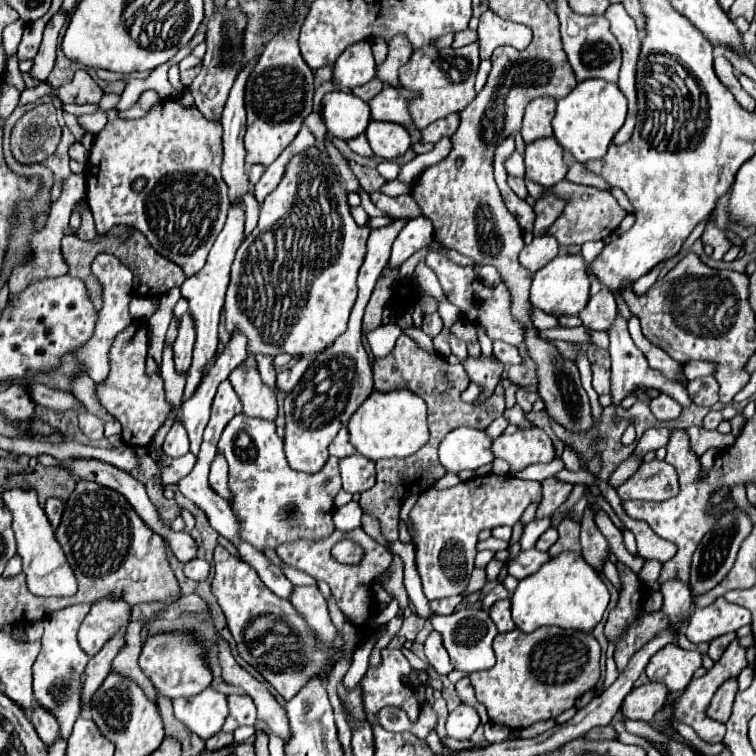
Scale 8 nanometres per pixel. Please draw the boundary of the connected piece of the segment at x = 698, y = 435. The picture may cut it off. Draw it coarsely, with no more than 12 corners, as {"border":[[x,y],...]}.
{"border":[[687,427],[691,451],[701,457],[713,447],[731,447],[735,437]]}

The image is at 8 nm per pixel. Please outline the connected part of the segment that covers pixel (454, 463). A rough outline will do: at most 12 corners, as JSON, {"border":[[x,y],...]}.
{"border":[[457,427],[439,447],[447,471],[491,463],[493,437]]}

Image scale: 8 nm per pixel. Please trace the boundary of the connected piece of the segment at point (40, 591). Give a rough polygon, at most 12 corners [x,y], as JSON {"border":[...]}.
{"border":[[7,489],[17,553],[33,595],[77,591],[35,489]]}

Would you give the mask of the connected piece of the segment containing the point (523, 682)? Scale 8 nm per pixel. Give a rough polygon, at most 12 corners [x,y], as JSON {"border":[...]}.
{"border":[[513,629],[471,673],[489,721],[555,719],[599,681],[591,633]]}

